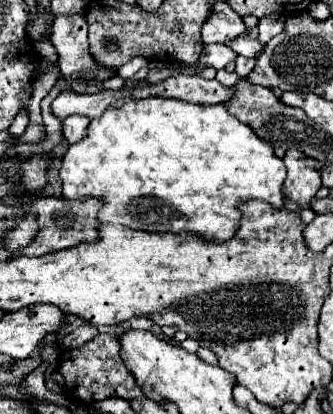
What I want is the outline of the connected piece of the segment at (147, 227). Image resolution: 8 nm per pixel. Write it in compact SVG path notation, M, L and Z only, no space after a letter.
M126 97L120 107L108 107L100 117L90 121L86 137L68 147L60 167L64 199L96 197L104 201L98 213L100 223L154 233L192 231L214 241L226 241L238 229L240 201L262 199L274 207L284 207L280 191L284 177L286 167L282 159L274 155L272 145L230 115L226 105L192 105L170 97L146 97L136 101Z

